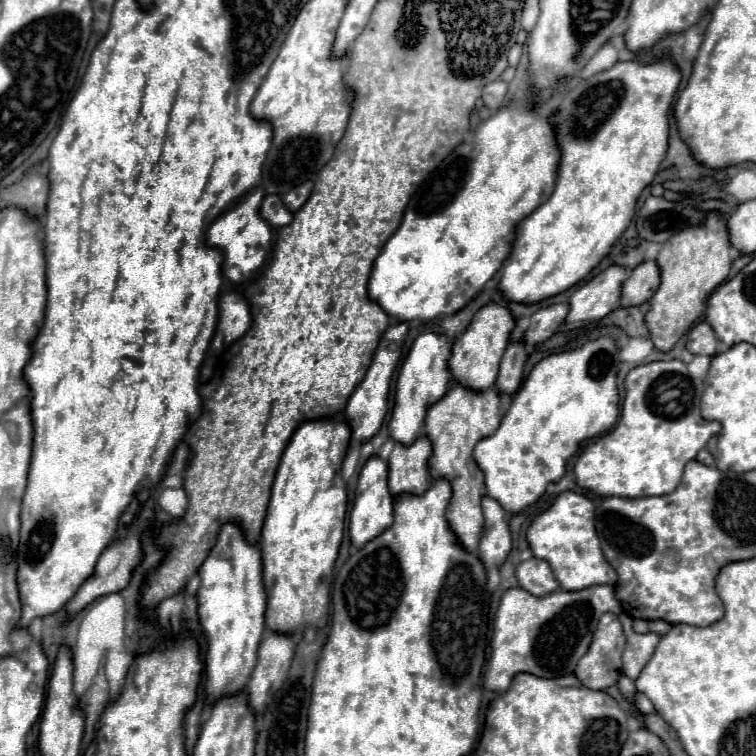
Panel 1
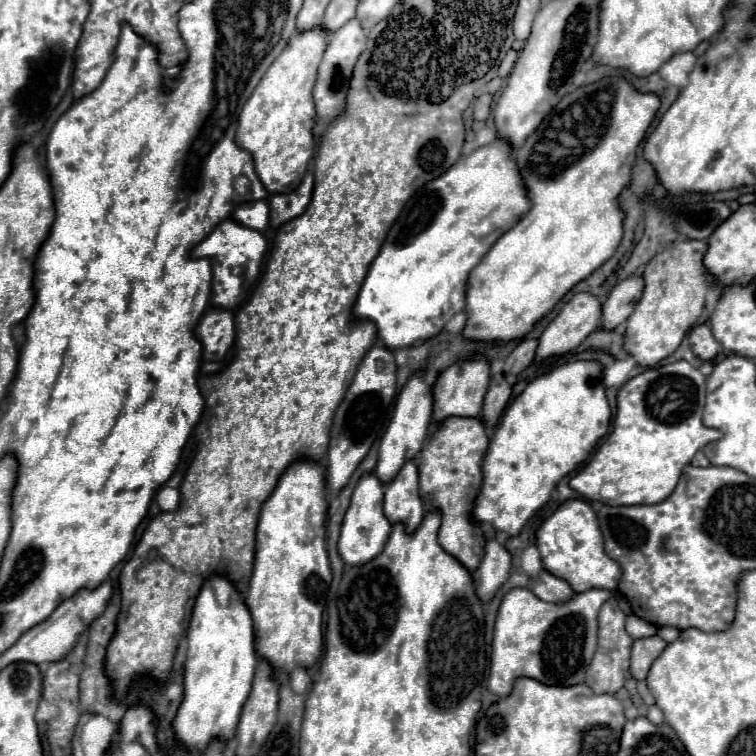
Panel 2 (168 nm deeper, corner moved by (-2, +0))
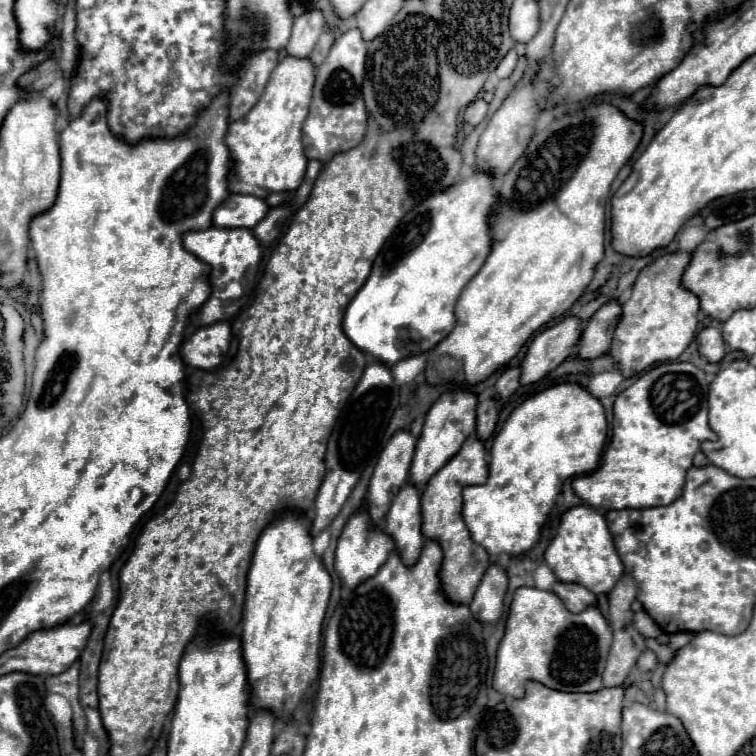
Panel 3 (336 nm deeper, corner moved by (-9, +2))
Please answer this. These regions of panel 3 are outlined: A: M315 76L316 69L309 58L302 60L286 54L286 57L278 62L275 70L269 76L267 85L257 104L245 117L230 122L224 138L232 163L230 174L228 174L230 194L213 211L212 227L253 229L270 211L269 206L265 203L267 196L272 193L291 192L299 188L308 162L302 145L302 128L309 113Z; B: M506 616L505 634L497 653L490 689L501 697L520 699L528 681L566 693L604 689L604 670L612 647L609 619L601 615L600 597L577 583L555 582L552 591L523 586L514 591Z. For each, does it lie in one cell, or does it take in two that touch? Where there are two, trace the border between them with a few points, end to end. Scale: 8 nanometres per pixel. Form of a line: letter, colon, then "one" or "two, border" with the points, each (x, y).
A: two, border (230, 194), (232, 192), (245, 193), (258, 196), (264, 200)
B: two, border (551, 592), (571, 612), (581, 612), (591, 605), (598, 606)

